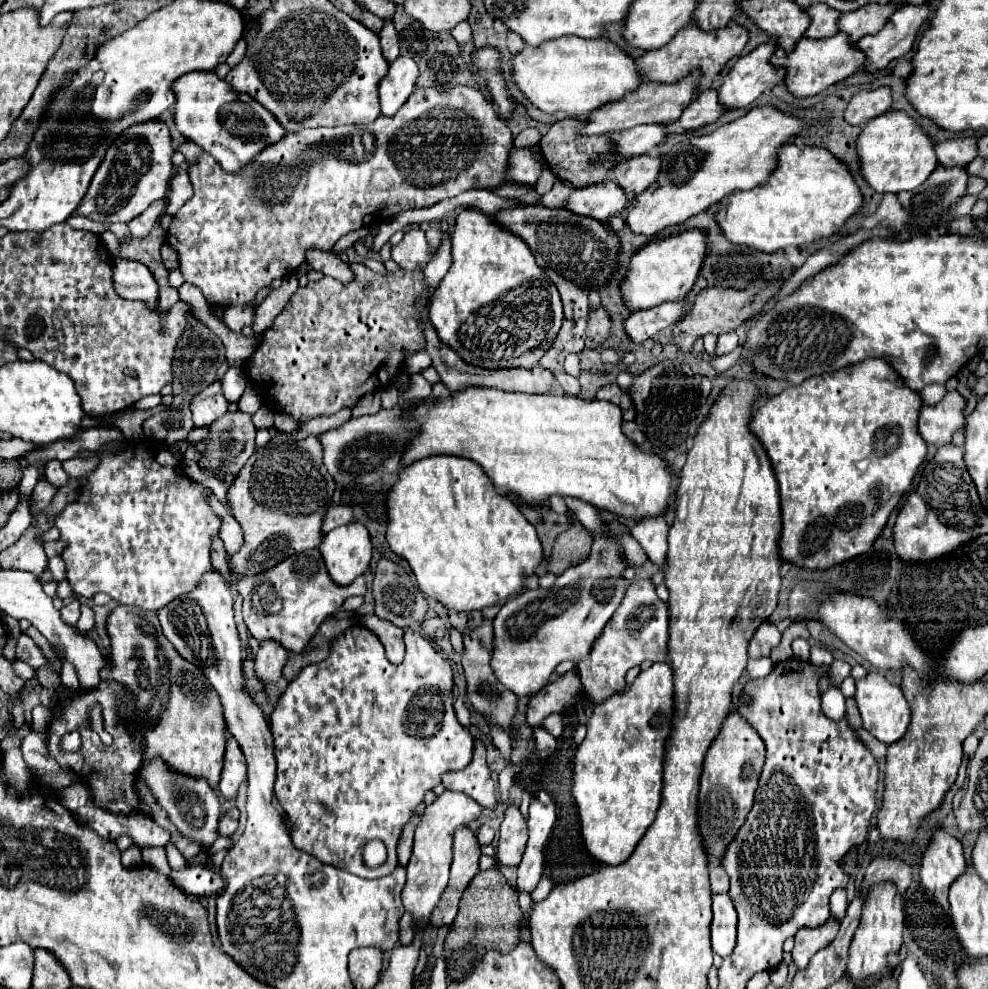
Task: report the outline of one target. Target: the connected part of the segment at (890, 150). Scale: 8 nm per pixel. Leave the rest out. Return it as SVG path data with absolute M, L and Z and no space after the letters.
M887 111L881 117L871 119L857 139L857 153L861 159L863 175L867 177L869 185L879 193L917 189L939 165L935 141L929 137L923 125L919 125L903 111Z

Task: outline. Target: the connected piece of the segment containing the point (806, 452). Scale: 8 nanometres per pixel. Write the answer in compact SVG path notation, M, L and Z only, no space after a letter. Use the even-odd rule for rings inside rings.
M865 359L857 365L847 365L839 371L825 373L825 375L815 375L803 381L801 385L791 385L783 389L779 395L769 397L765 403L759 405L751 419L751 429L753 433L761 439L771 463L775 477L779 481L779 491L781 491L781 521L783 521L783 531L781 531L781 555L783 559L793 561L799 567L807 569L829 569L833 565L839 565L847 559L853 559L857 555L863 555L871 549L873 541L877 535L883 531L891 511L899 505L899 501L909 493L915 473L919 471L921 463L927 457L927 443L925 439L917 433L917 417L919 409L923 407L923 399L917 391L909 389L905 381L899 377L899 373L885 361L885 359Z

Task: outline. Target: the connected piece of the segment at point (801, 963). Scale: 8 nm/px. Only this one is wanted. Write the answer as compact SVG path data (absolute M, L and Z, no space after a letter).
M829 917L823 925L819 927L803 927L797 931L795 935L795 949L793 949L793 961L797 963L799 969L805 969L805 965L809 963L809 959L823 949L825 945L829 945L833 941L833 937L839 931L839 919Z

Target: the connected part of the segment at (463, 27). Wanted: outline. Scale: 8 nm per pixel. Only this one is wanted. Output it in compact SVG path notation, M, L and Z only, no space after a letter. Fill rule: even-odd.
M463 21L461 25L457 25L451 33L453 33L453 37L457 41L463 41L463 43L471 43L473 45L473 33L471 33L471 27L469 27L467 21Z

